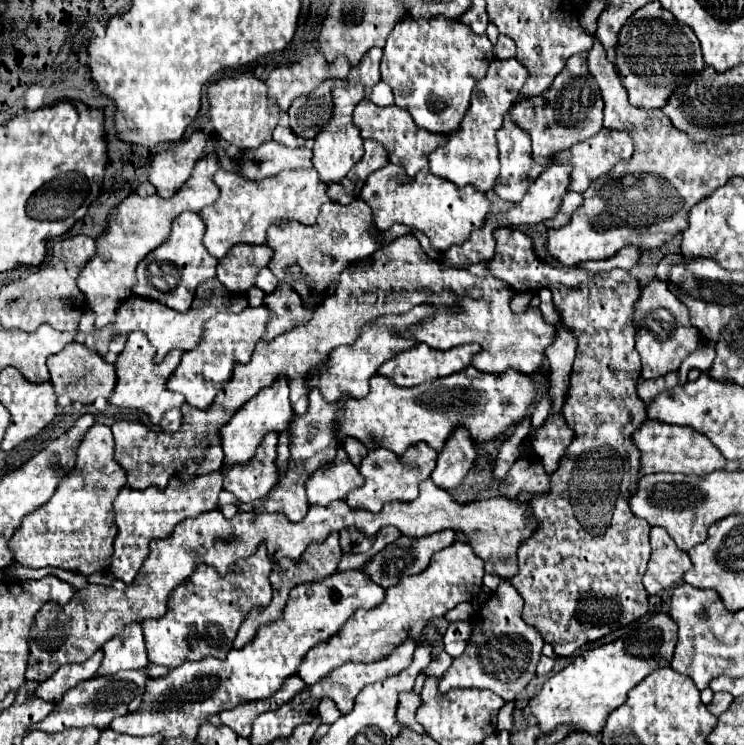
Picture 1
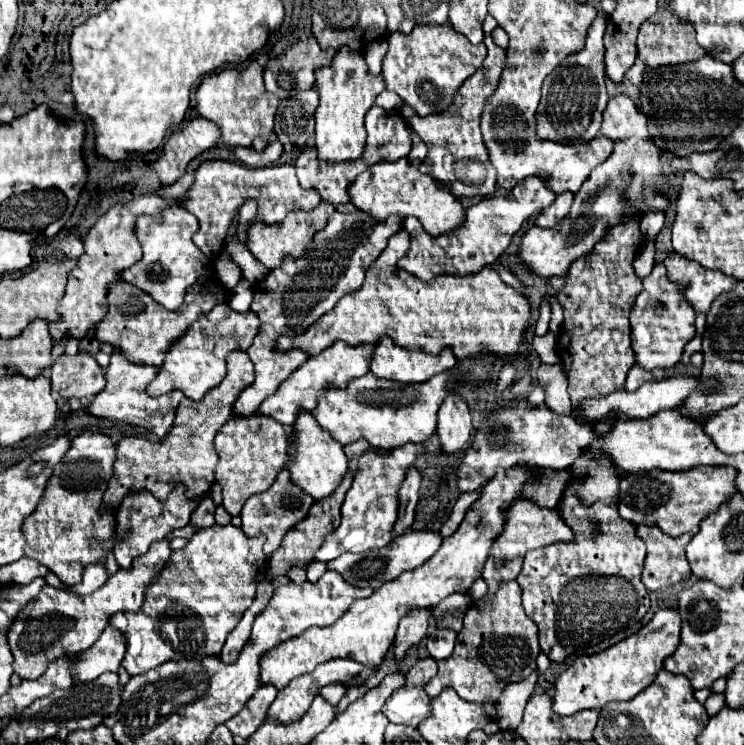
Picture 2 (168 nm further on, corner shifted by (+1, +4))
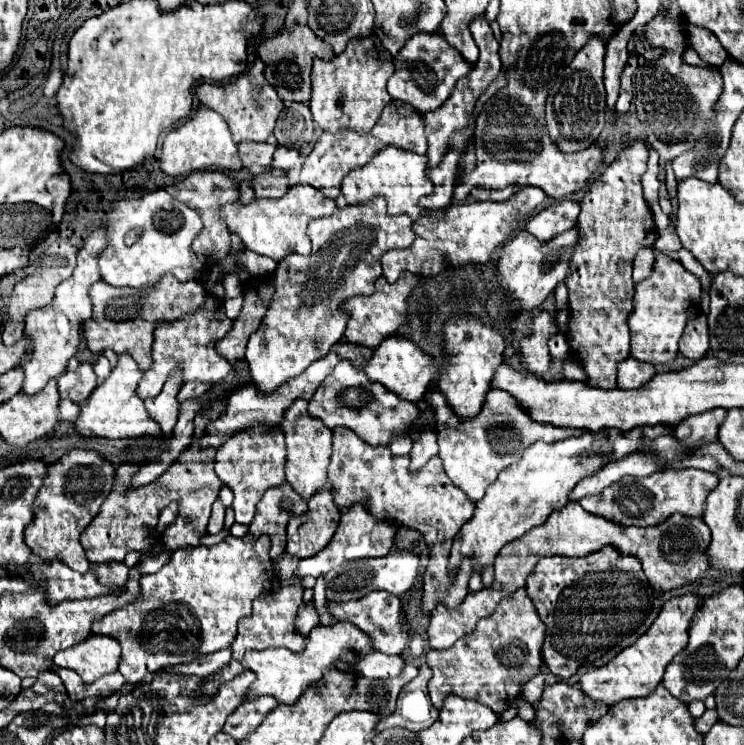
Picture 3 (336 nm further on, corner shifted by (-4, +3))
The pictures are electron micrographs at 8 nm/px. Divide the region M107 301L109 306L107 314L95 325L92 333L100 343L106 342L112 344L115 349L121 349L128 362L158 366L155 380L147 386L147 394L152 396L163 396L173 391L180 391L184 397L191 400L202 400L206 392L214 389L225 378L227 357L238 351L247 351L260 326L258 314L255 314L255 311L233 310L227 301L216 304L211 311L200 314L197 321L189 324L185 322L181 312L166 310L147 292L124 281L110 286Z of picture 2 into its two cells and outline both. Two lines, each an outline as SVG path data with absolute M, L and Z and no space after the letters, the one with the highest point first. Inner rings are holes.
M119 281L110 286L107 301L107 314L95 325L92 333L100 343L106 342L115 349L121 349L124 358L133 364L161 367L171 346L186 334L190 325L181 312L166 310L147 292L128 282Z
M227 301L216 304L211 311L206 314L200 314L197 321L191 323L179 341L171 346L171 350L164 358L161 367L158 367L158 374L155 380L152 380L150 386L147 386L147 394L152 396L163 396L170 392L180 391L184 397L191 400L202 400L206 392L218 386L226 376L226 359L232 353L238 351L247 351L253 343L255 335L259 330L260 321L255 311L239 312L229 307Z

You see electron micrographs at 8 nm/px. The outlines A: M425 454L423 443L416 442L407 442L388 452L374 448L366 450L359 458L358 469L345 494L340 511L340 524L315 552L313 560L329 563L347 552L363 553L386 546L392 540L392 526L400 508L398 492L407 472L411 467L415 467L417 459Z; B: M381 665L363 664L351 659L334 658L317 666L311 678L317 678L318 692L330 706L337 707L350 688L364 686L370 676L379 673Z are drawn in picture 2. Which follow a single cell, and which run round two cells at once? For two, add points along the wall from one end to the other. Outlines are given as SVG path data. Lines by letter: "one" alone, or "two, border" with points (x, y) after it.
A: one
B: two, border (320, 689), (327, 684), (340, 684), (346, 690)

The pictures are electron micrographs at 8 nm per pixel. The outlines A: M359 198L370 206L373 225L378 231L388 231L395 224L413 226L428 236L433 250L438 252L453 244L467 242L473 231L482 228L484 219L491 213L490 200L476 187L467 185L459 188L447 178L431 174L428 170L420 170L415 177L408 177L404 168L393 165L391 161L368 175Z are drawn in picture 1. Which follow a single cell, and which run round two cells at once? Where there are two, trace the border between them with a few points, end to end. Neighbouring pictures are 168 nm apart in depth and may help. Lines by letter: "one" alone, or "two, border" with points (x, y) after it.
A: one

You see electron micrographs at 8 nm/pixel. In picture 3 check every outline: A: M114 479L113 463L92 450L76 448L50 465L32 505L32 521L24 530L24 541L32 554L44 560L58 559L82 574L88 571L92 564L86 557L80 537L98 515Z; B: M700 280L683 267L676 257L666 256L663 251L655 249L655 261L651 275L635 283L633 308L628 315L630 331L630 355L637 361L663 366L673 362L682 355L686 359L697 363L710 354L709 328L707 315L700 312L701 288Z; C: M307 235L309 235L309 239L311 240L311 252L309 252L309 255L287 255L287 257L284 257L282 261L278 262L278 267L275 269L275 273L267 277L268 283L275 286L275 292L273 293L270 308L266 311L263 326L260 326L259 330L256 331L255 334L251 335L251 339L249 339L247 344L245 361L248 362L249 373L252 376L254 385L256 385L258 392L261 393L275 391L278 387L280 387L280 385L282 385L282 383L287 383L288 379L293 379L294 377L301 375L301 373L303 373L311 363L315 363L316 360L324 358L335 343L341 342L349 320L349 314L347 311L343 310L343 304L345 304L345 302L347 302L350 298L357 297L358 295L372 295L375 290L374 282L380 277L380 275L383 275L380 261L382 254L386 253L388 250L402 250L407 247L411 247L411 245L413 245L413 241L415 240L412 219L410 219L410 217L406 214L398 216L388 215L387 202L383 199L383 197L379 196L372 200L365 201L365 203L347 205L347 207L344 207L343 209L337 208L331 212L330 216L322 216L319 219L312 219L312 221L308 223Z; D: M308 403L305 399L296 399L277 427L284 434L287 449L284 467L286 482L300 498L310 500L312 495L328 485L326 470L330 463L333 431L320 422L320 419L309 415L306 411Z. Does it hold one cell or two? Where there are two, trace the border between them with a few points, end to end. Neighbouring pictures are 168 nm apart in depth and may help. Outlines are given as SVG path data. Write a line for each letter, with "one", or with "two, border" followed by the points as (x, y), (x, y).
A: one
B: two, border (699, 312), (687, 321), (683, 329), (678, 342), (678, 352), (680, 354)
C: one
D: one

